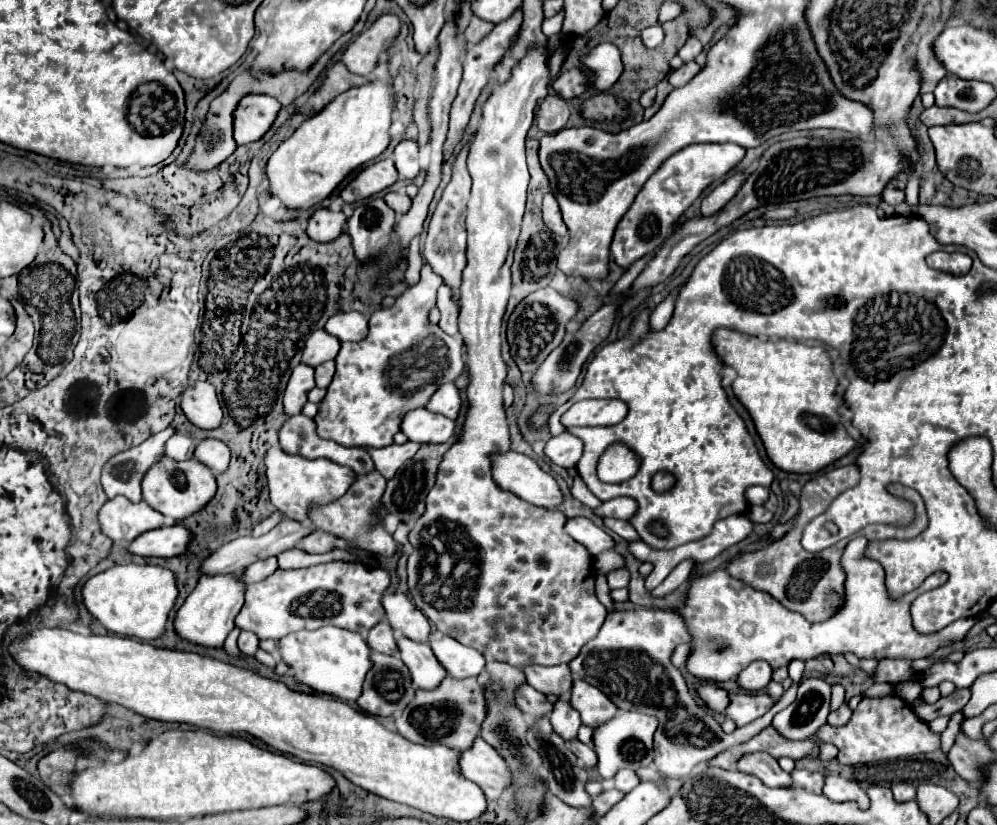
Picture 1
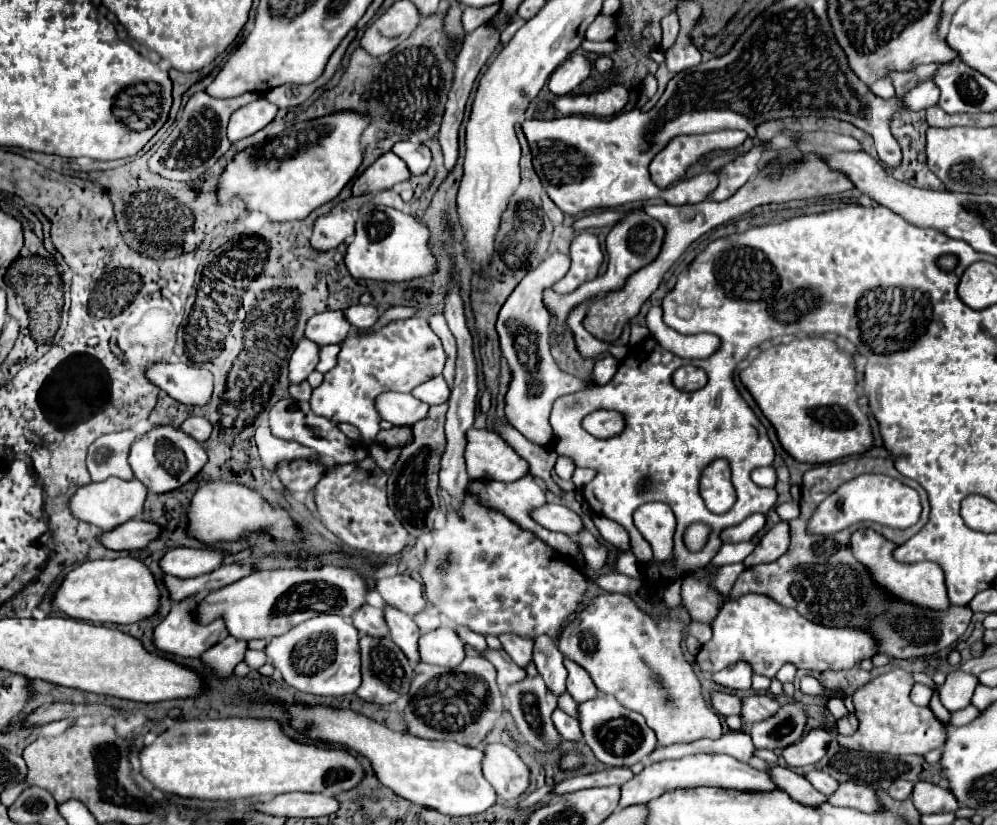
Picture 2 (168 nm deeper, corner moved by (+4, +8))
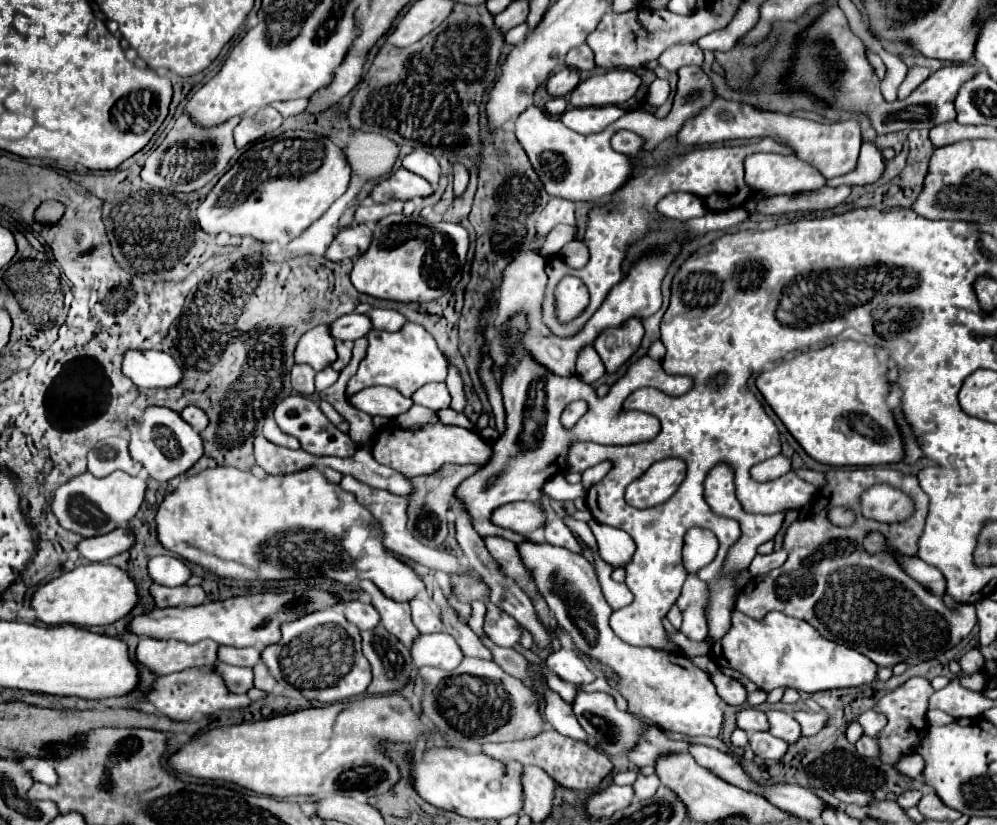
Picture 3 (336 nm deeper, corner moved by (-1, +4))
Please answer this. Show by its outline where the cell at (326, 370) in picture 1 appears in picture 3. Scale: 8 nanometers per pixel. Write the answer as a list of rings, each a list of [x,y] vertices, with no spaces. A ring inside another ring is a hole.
[[[336,342],[336,352],[338,352],[338,360],[332,364],[332,368],[334,368],[336,372],[340,372],[340,370],[350,362],[352,342]]]

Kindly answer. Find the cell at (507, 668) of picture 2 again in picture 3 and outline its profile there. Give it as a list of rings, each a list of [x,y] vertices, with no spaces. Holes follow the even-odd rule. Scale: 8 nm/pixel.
[[[444,612],[442,618],[444,618],[446,632],[456,638],[464,656],[478,656],[478,658],[486,658],[486,660],[492,658],[492,652],[488,652],[488,648],[480,642],[480,638],[468,626],[464,626],[456,620],[454,612]]]

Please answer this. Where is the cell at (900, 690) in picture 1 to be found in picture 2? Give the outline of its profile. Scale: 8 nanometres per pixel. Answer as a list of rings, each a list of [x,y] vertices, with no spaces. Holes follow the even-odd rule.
[[[951,670],[943,684],[935,684],[927,674],[913,674],[913,676],[915,676],[915,682],[921,682],[921,684],[929,686],[933,692],[937,692],[941,704],[949,712],[967,708],[971,704],[971,696],[979,684],[979,678],[975,674],[969,674],[963,670]]]

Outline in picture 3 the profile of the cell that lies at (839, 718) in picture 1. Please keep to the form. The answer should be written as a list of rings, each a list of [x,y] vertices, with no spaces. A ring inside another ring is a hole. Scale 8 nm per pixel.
[[[862,736],[856,744],[856,750],[858,750],[858,754],[860,756],[870,756],[870,758],[876,758],[878,756],[878,746],[876,746],[876,740],[874,738],[870,738],[870,736]]]

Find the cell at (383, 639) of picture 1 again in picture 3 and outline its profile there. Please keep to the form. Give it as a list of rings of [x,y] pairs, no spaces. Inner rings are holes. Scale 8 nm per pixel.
[[[360,600],[346,602],[344,614],[360,630],[372,630],[372,628],[380,626],[380,616],[378,616],[376,608],[372,608],[372,604],[368,604],[368,602],[360,602]]]

